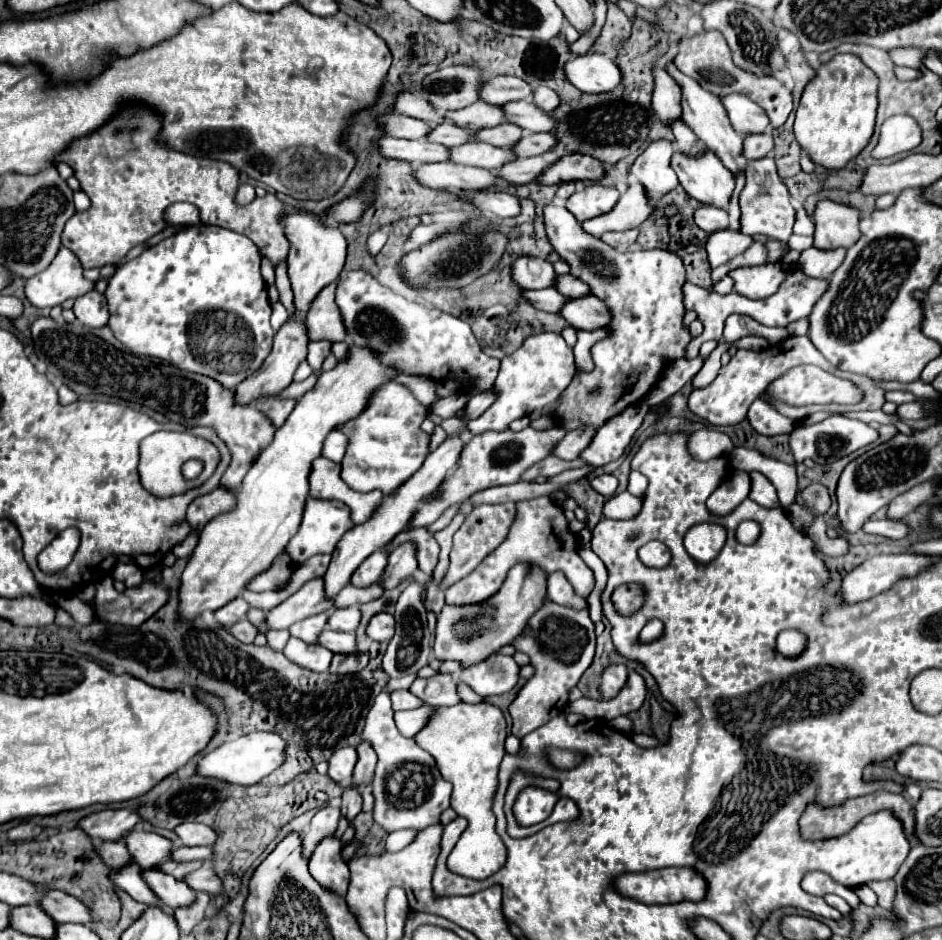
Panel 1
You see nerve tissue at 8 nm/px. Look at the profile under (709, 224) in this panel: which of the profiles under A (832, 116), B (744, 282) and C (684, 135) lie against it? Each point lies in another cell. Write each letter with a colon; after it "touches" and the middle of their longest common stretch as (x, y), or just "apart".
A: apart
B: apart
C: apart

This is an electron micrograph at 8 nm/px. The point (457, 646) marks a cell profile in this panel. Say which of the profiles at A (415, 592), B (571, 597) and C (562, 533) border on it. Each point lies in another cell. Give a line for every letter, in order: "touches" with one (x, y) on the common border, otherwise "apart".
A: touches (431, 647)
B: touches (546, 584)
C: touches (501, 584)

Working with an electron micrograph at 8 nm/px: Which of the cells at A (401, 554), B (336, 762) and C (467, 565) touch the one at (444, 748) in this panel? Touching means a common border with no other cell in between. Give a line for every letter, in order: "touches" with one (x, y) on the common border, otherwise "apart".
A: apart
B: apart
C: apart

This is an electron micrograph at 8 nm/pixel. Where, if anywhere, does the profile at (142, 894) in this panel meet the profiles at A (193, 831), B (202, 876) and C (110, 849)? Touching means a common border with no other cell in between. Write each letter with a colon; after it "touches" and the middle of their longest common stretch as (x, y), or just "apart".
A: apart
B: apart
C: touches (127, 865)

